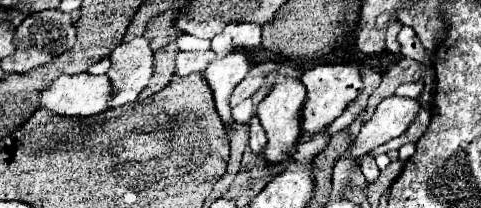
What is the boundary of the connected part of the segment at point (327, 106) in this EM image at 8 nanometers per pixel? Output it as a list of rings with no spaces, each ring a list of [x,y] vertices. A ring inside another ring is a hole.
[[[322,64],[312,68],[310,72],[304,72],[302,84],[306,86],[306,102],[302,106],[302,120],[300,120],[302,134],[300,144],[292,154],[292,160],[298,164],[312,164],[314,158],[330,142],[330,136],[324,134],[324,128],[330,126],[346,110],[346,106],[362,92],[362,80],[356,64]]]

